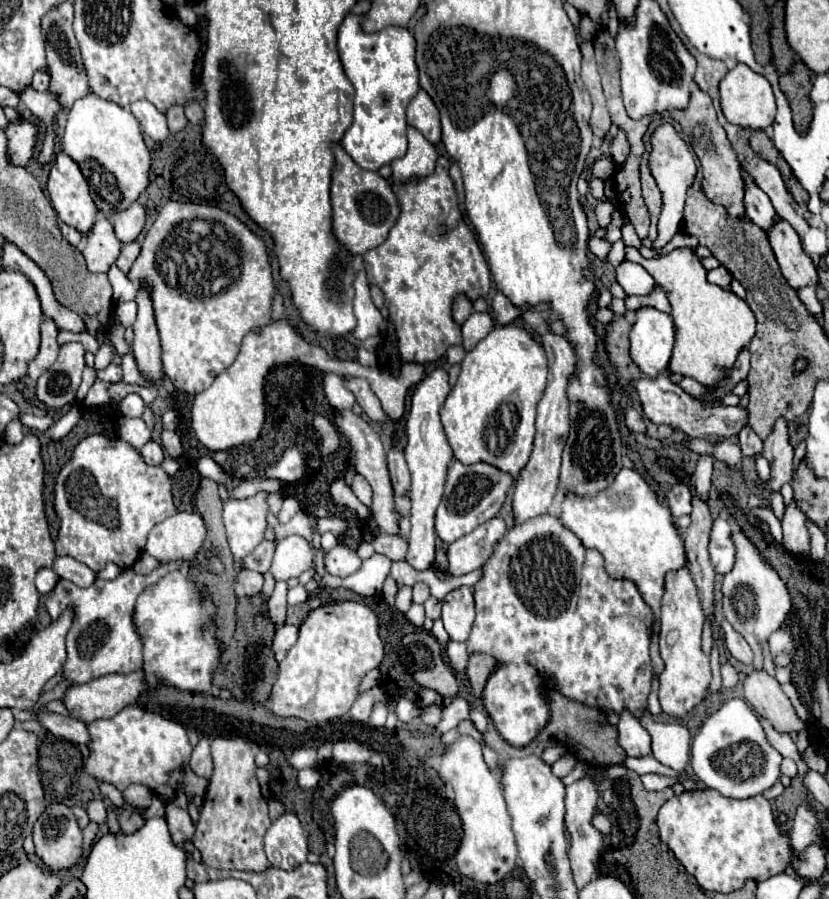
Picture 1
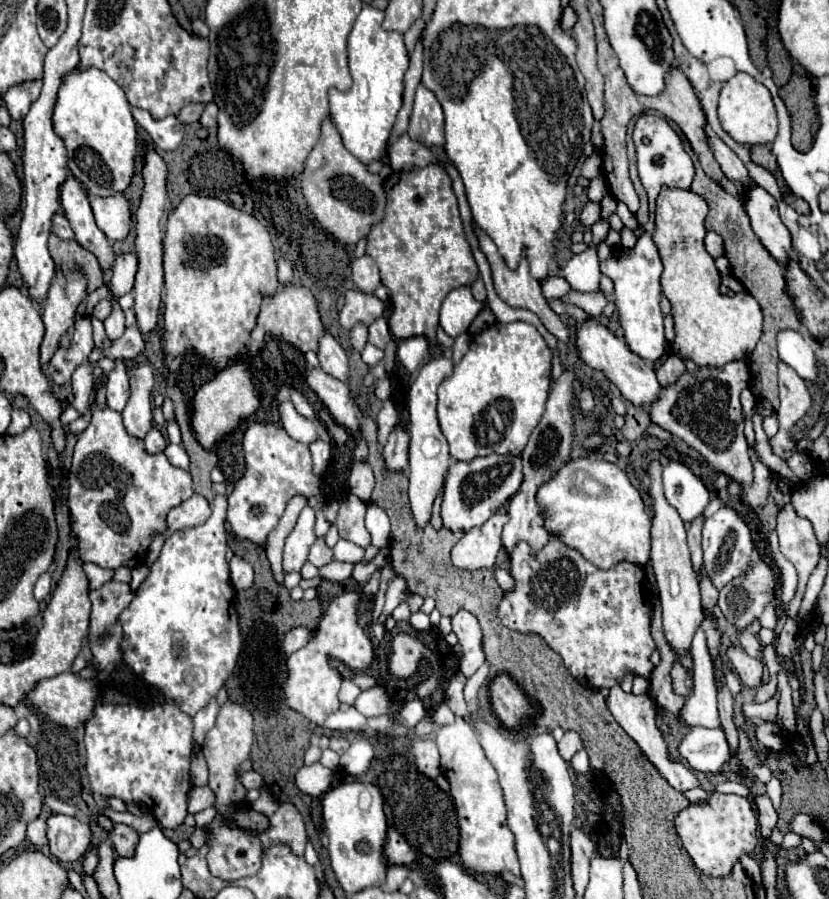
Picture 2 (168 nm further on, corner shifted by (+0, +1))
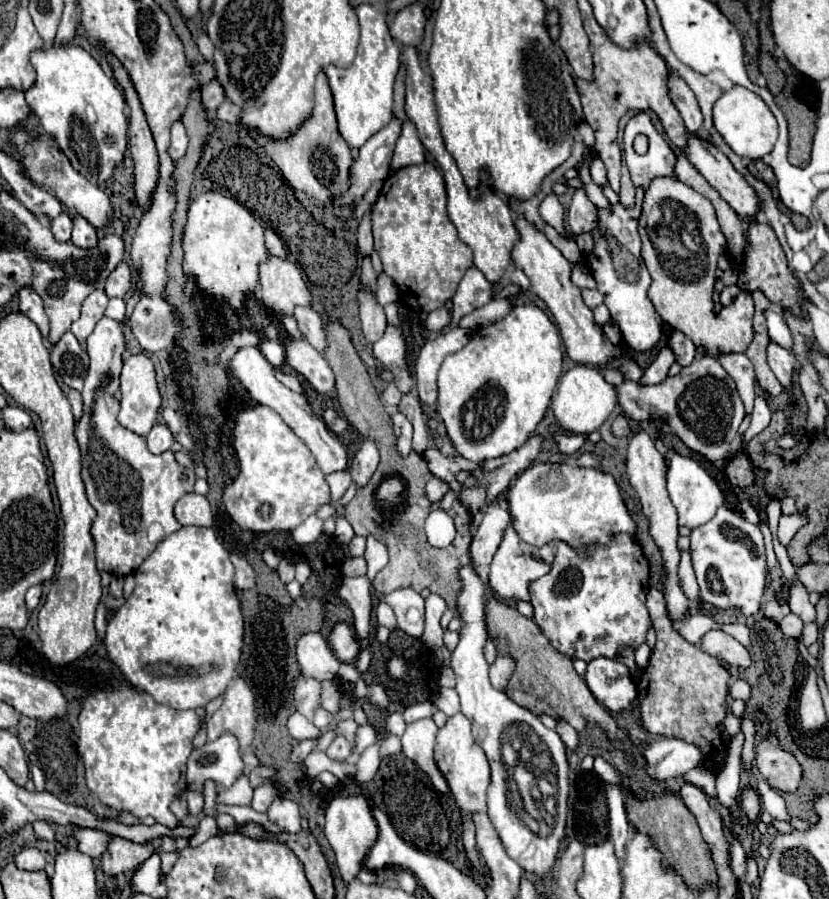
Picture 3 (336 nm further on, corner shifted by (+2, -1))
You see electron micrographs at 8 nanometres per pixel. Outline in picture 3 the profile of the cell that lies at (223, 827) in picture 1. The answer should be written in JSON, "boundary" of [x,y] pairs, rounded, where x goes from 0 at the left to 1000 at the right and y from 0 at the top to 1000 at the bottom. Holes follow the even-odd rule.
{"boundary":[[[282,753],[270,771],[270,782],[248,804],[251,822],[261,822],[263,818],[268,818],[268,813],[280,813],[294,835],[306,822],[306,806],[306,771],[292,753]]]}

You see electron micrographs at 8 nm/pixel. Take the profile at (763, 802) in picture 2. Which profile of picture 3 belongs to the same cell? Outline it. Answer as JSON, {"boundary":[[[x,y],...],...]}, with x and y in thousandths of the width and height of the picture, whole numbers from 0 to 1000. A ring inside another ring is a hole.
{"boundary":[[[900,878],[895,880],[895,900],[900,902],[905,915],[910,915],[917,907],[917,889],[914,889],[914,882],[910,878]]]}

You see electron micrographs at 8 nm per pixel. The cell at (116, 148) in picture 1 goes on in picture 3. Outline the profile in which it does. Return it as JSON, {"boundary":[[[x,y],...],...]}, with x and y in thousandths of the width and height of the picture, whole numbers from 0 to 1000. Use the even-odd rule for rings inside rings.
{"boundary":[[[53,50],[36,59],[36,70],[43,77],[43,90],[31,101],[31,115],[46,130],[46,137],[58,150],[65,150],[65,155],[70,155],[70,161],[75,164],[75,168],[80,168],[92,190],[116,204],[130,201],[140,188],[140,181],[150,177],[154,161],[154,132],[150,126],[152,115],[147,101],[123,79],[121,70],[94,50]]]}

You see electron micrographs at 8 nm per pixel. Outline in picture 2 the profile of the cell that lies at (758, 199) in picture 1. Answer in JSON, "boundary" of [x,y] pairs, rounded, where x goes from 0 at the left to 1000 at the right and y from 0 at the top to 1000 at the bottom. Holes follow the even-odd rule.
{"boundary":[[[856,148],[854,159],[856,159],[856,166],[861,168],[861,175],[864,175],[864,179],[869,181],[873,195],[888,206],[890,219],[893,219],[893,221],[900,221],[900,215],[902,215],[902,210],[910,208],[910,204],[905,201],[897,181],[895,181],[895,179],[888,175],[888,170],[885,170],[878,161],[873,161],[861,148]]]}

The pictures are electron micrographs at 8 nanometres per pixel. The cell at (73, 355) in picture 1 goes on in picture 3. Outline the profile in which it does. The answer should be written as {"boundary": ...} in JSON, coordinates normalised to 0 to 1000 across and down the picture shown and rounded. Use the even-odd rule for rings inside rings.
{"boundary":[[[116,321],[113,326],[109,326],[99,339],[99,350],[94,357],[87,359],[87,370],[92,373],[94,379],[104,379],[104,375],[109,373],[109,368],[113,366],[113,362],[118,359],[118,355],[125,353],[125,344],[128,344],[130,330],[125,326],[125,321]]]}

